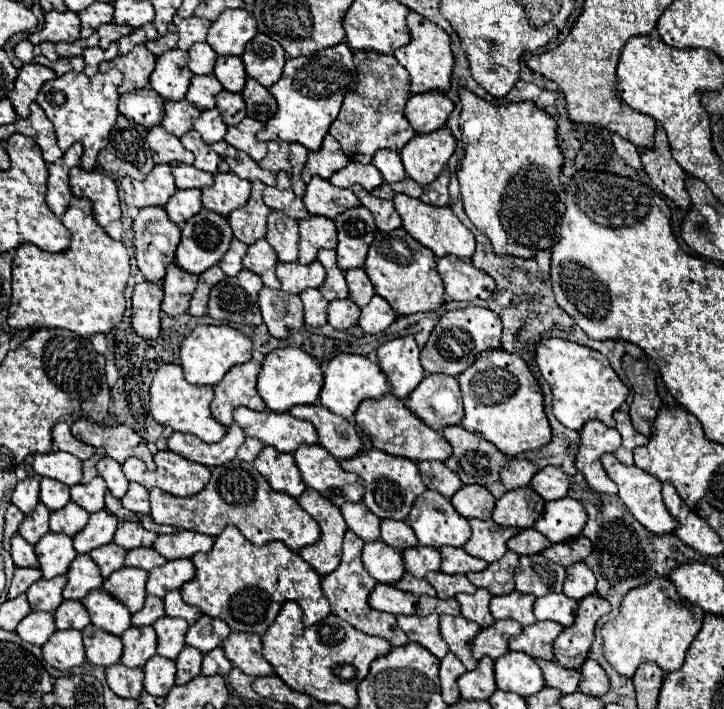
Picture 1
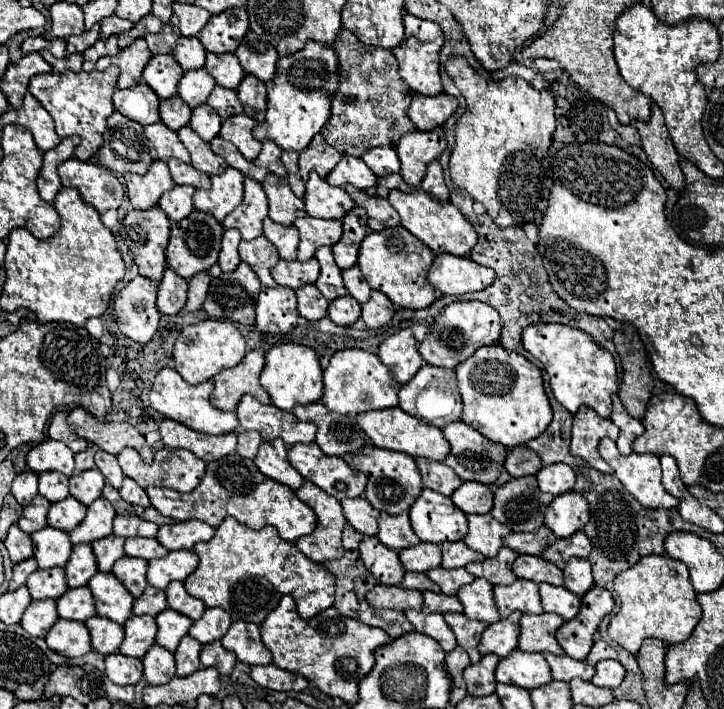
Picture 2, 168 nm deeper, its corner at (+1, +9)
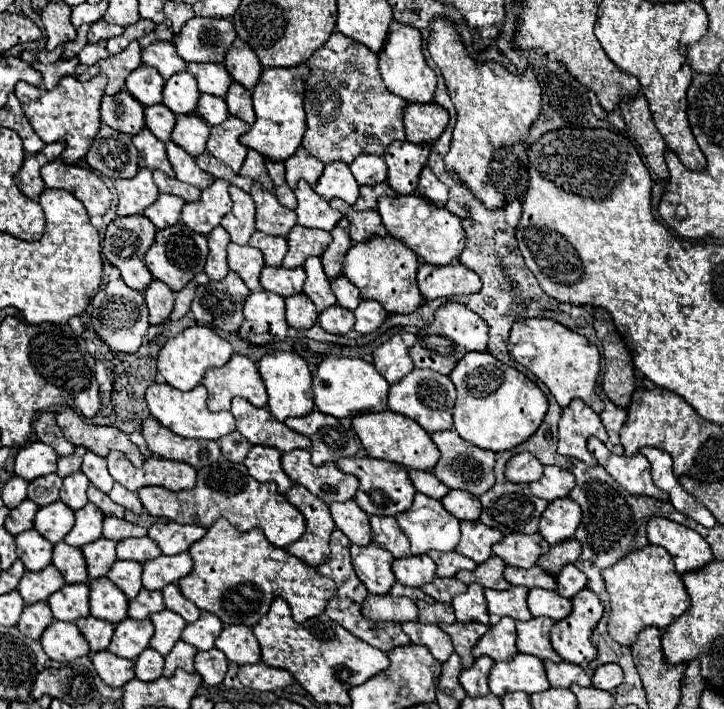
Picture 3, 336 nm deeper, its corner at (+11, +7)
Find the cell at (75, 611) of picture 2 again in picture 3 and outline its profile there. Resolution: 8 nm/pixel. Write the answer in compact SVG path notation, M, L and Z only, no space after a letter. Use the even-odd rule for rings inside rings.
M63 585L57 593L53 593L53 597L49 597L49 607L53 617L59 621L77 621L79 617L89 615L89 585Z

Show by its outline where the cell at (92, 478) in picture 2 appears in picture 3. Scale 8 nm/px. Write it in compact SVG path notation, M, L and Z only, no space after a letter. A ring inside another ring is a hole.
M75 471L63 479L61 487L61 501L69 505L73 511L79 511L83 505L87 505L87 487L89 479L83 471Z

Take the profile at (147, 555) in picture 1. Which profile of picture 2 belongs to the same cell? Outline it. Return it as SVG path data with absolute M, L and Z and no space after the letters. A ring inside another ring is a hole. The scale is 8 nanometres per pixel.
M129 537L125 539L125 553L129 557L141 557L141 559L161 559L169 551L157 541L157 539L145 539L145 537Z

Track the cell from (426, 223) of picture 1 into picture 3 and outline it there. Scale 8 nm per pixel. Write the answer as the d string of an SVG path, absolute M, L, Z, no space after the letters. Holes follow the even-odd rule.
M399 195L399 197L381 197L377 207L387 233L403 241L417 257L429 265L449 265L455 263L461 249L465 247L465 231L461 221L453 217L445 207L433 205L419 195Z

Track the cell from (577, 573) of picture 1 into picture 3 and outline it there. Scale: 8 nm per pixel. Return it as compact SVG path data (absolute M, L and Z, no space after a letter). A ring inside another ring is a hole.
M565 565L565 569L561 569L561 573L557 575L557 593L571 599L585 587L585 583L587 577L579 569L575 569L573 565Z

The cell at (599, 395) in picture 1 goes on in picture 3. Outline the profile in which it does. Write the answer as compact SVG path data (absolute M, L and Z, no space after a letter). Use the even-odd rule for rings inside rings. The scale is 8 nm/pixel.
M521 319L511 327L509 355L515 363L525 365L533 375L537 375L537 379L547 385L561 407L567 407L573 399L583 399L595 413L603 411L603 401L595 395L599 351L583 335L573 333L553 319Z

